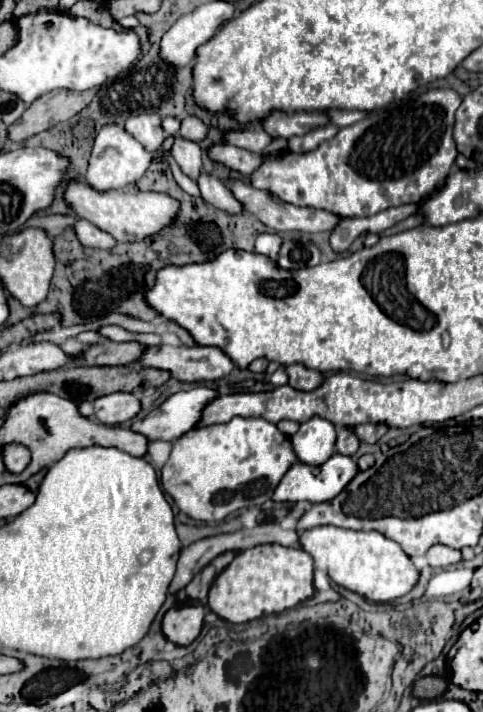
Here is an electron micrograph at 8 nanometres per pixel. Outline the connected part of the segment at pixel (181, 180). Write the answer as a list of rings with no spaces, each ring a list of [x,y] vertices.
[[[165,156],[165,158],[159,158],[161,162],[167,162],[169,166],[171,166],[171,172],[173,172],[173,176],[175,176],[175,180],[177,180],[177,184],[187,192],[187,194],[191,194],[191,196],[195,196],[195,198],[201,198],[201,192],[199,192],[199,186],[189,178],[189,176],[185,176],[181,170],[179,170],[179,166],[175,164],[175,160],[171,158],[171,156]]]

